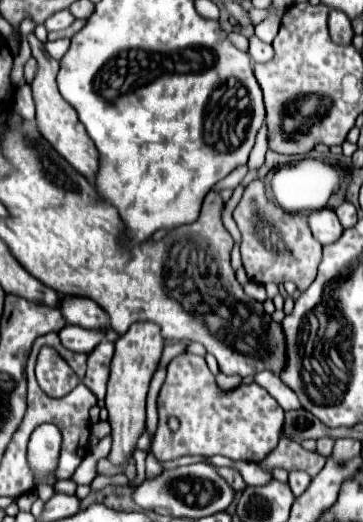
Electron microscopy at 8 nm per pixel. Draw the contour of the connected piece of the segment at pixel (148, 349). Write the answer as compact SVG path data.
M151 322L133 324L131 330L115 342L115 356L111 362L111 378L107 384L107 398L105 398L105 406L109 410L109 424L113 428L111 430L113 450L109 454L109 460L113 464L127 464L127 458L131 456L135 442L145 428L145 398L161 352L163 352L163 338L159 328Z

